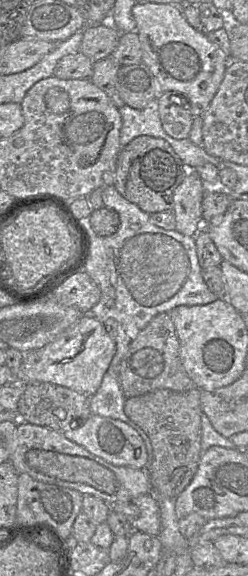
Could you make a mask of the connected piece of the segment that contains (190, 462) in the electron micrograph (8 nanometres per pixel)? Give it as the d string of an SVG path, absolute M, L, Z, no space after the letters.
M198 388L185 391L185 392L176 392L172 390L162 389L153 391L141 396L135 396L126 398L124 403L124 413L125 415L132 420L135 424L137 424L149 437L151 441L151 445L153 447L153 462L151 464L151 467L147 469L146 475L148 480L152 484L153 494L156 499L156 494L161 494L166 497L176 499L179 497L179 495L188 487L188 485L191 483L193 477L195 476L200 460L201 460L201 439L202 439L202 428L201 428L201 416L202 416L202 409L201 409L201 390Z

